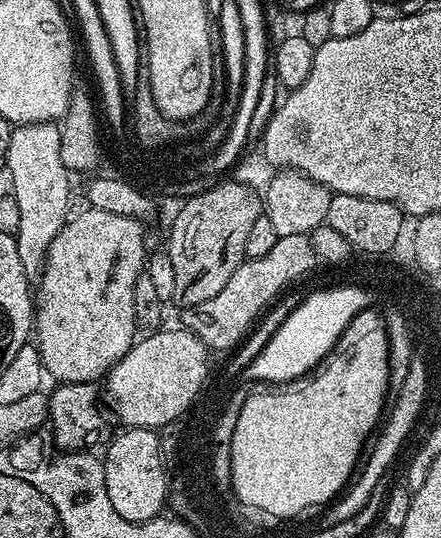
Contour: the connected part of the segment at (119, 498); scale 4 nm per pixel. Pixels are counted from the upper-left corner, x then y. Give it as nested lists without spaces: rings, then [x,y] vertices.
[[[126,427],[121,431],[123,433],[110,446],[105,446],[106,457],[101,458],[108,499],[112,499],[116,515],[129,521],[152,521],[163,512],[168,501],[168,472],[162,456],[161,439],[152,429]]]

